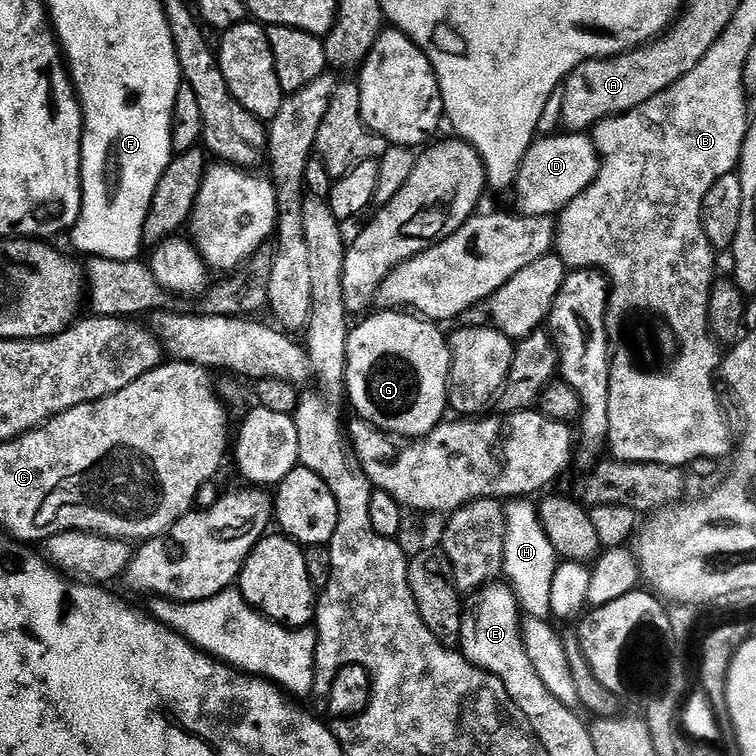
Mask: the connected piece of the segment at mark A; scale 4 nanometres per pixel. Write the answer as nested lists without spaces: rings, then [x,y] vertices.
[[[686,20],[684,28],[676,29],[668,44],[648,42],[648,52],[640,47],[633,48],[628,52],[628,60],[620,55],[616,56],[616,64],[611,64],[607,58],[583,60],[564,78],[558,96],[562,100],[561,125],[569,133],[580,134],[606,116],[618,116],[621,112],[642,106],[642,102],[654,98],[669,85],[690,74],[690,70],[694,70],[694,66],[698,66],[701,58],[708,53],[710,46],[714,46],[727,24],[724,20]]]

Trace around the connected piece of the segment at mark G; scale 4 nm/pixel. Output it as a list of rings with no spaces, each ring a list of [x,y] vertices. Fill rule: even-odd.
[[[380,310],[377,316],[369,315],[348,334],[347,363],[343,369],[346,400],[352,403],[355,415],[385,434],[393,437],[427,436],[445,419],[448,406],[448,375],[450,374],[450,350],[445,333],[440,333],[435,323],[409,314],[404,310]]]

